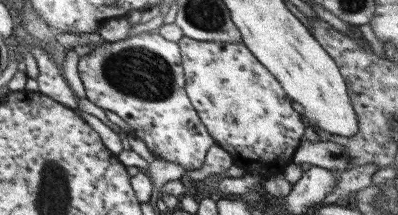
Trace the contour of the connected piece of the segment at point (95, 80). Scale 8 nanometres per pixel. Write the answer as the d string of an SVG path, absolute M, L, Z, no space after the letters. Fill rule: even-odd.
M156 31L153 32L142 32L139 35L127 37L124 40L118 42L107 42L101 46L96 46L95 50L89 54L83 55L79 58L78 72L80 78L85 86L85 92L87 93L87 100L95 105L98 105L101 109L111 111L118 115L123 121L125 121L130 127L131 131L142 139L147 145L149 151L158 159L163 159L168 162L172 162L185 167L187 170L199 169L206 161L206 155L209 148L216 145L215 137L208 132L205 128L203 121L198 117L197 111L193 108L189 97L185 91L185 74L184 67L182 66L182 55L178 43L173 40L165 39L164 36L159 35Z

